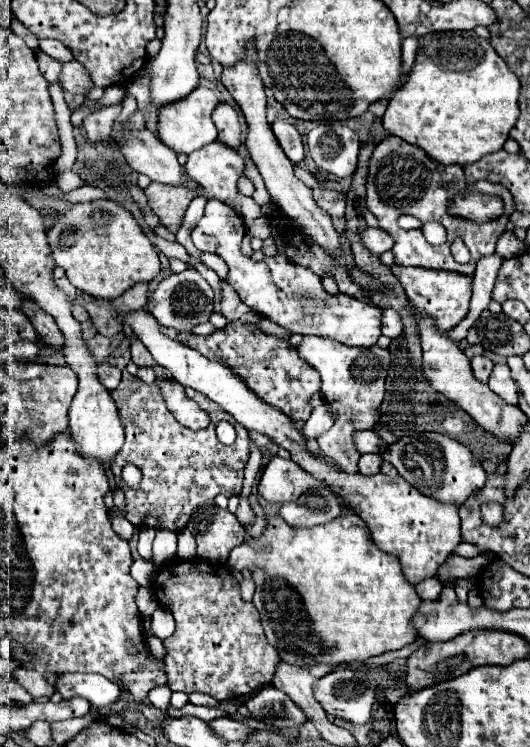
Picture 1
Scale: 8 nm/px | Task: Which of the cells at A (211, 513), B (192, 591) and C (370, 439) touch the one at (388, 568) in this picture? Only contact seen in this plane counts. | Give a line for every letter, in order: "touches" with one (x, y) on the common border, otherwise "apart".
A: touches (233, 548)
B: touches (264, 633)
C: apart

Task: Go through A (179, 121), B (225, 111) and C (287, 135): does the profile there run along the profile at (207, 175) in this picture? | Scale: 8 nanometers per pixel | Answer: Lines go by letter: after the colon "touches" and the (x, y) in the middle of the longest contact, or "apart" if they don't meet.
A: touches (201, 147)
B: touches (228, 147)
C: apart

